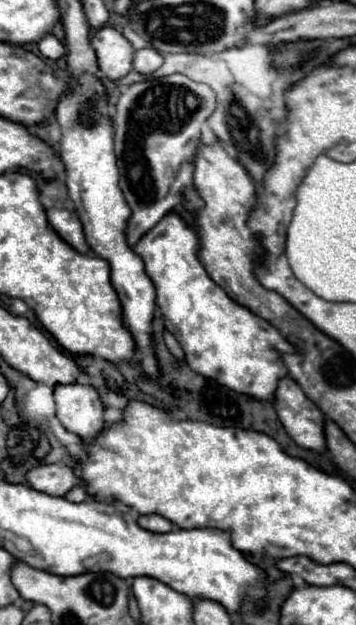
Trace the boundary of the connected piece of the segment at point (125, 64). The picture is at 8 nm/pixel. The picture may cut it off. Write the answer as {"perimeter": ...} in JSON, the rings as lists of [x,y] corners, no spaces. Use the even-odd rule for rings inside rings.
{"perimeter":[[[102,27],[90,41],[98,67],[106,73],[108,79],[116,81],[132,71],[134,47],[132,43],[114,27]]]}

